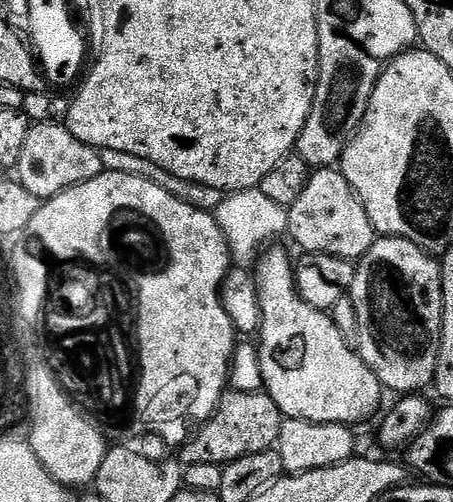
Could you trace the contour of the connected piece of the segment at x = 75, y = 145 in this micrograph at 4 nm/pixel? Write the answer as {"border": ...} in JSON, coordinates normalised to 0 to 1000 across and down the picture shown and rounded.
{"border":[[[75,245],[68,247],[35,343],[35,359],[62,373],[71,388],[88,396],[108,396],[177,365],[194,365],[194,357],[212,357],[230,343],[230,331],[225,305],[205,289],[168,277],[168,269],[159,269],[159,261],[143,247]]]}

